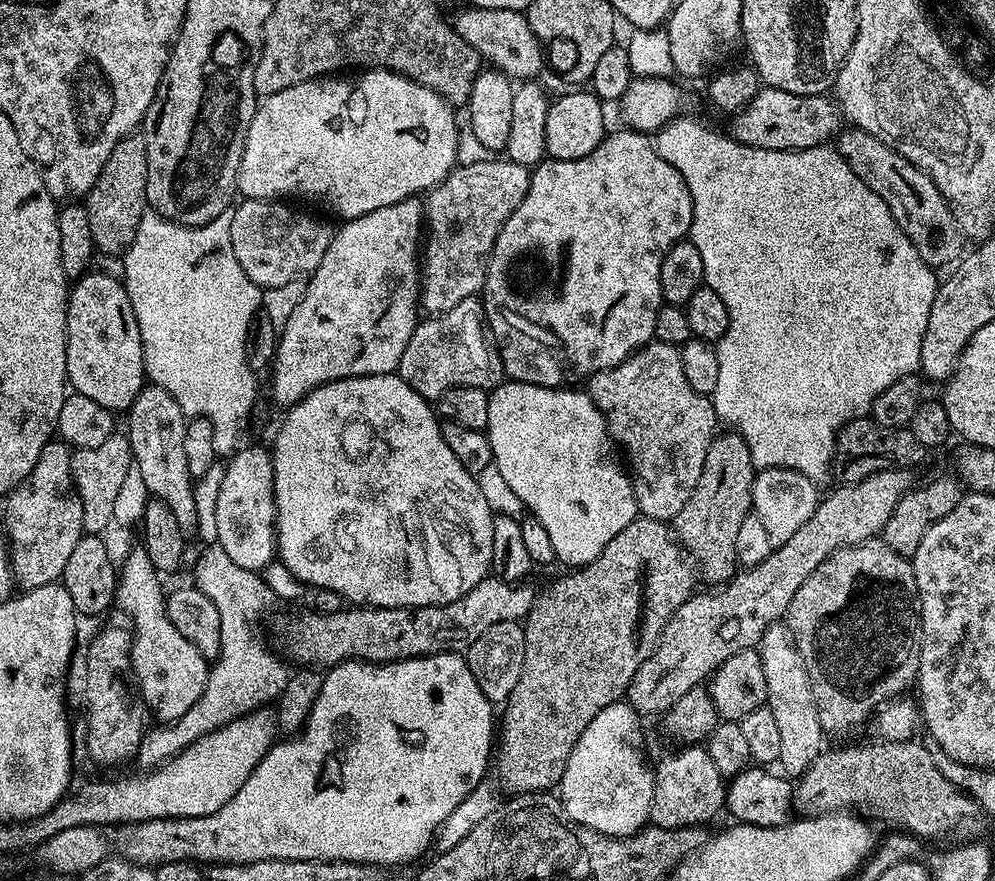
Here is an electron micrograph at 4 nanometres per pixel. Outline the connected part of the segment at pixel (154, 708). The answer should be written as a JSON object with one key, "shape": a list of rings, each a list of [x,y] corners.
{"shape":[[[143,546],[136,549],[124,560],[124,565],[118,568],[118,579],[116,582],[115,607],[120,607],[126,615],[132,619],[130,631],[132,634],[132,675],[138,685],[139,695],[144,697],[145,705],[157,716],[160,722],[173,722],[182,718],[202,698],[202,690],[206,690],[210,662],[197,650],[178,630],[174,630],[174,622],[168,617],[168,601],[166,599],[166,588],[160,585],[161,573],[150,562]]]}

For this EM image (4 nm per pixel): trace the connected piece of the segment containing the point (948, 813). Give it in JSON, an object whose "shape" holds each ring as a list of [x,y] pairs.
{"shape":[[[890,742],[878,745],[880,746],[878,748],[840,748],[837,752],[821,751],[820,757],[804,771],[804,775],[799,777],[795,785],[795,811],[801,817],[811,818],[852,814],[860,810],[856,808],[864,808],[865,817],[878,816],[882,820],[894,820],[898,823],[895,825],[907,830],[913,836],[932,842],[932,832],[944,832],[944,828],[952,828],[952,824],[956,824],[956,820],[960,820],[960,816],[968,812],[968,804],[960,800],[964,793],[942,774],[937,757],[932,757],[933,749],[923,748],[916,743]]]}

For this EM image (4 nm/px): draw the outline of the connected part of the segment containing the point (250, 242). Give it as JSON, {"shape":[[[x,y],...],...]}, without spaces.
{"shape":[[[244,198],[231,209],[230,242],[234,246],[234,258],[238,258],[238,266],[246,270],[250,282],[254,282],[262,290],[307,277],[316,269],[318,262],[322,262],[322,257],[326,255],[332,241],[333,225],[328,225],[326,221],[319,220],[308,212],[299,212],[288,204],[291,203]]]}

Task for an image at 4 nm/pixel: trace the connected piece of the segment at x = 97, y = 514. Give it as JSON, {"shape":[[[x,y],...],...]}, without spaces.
{"shape":[[[113,434],[102,446],[78,448],[72,453],[72,477],[76,493],[82,498],[82,522],[88,534],[104,534],[114,524],[114,501],[121,493],[122,481],[134,463],[127,435]]]}

